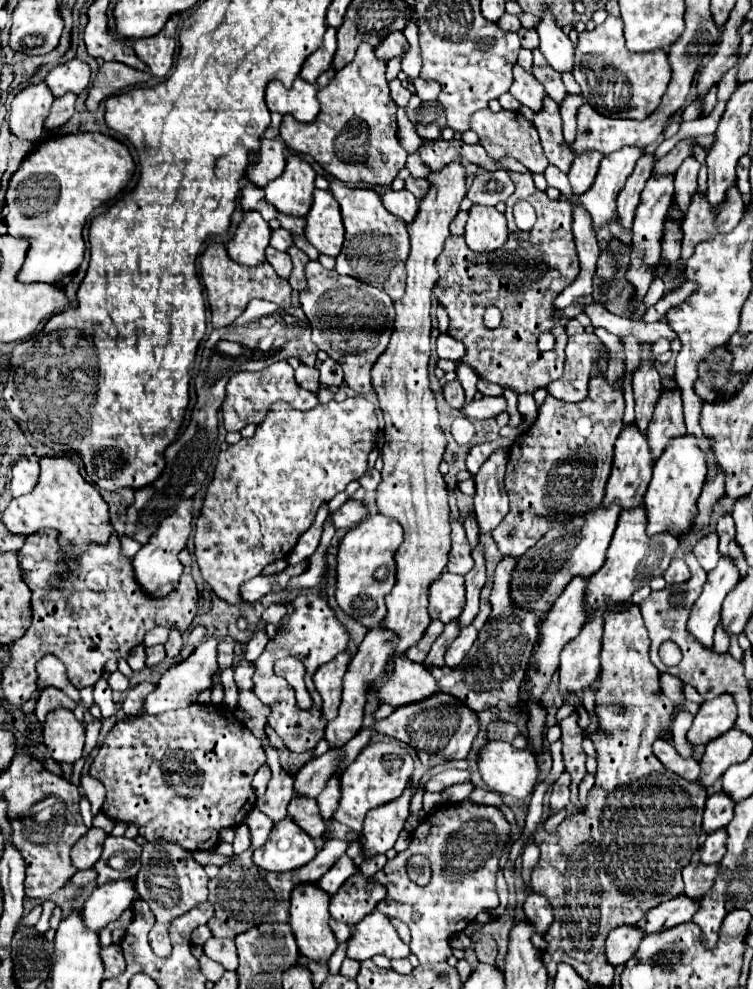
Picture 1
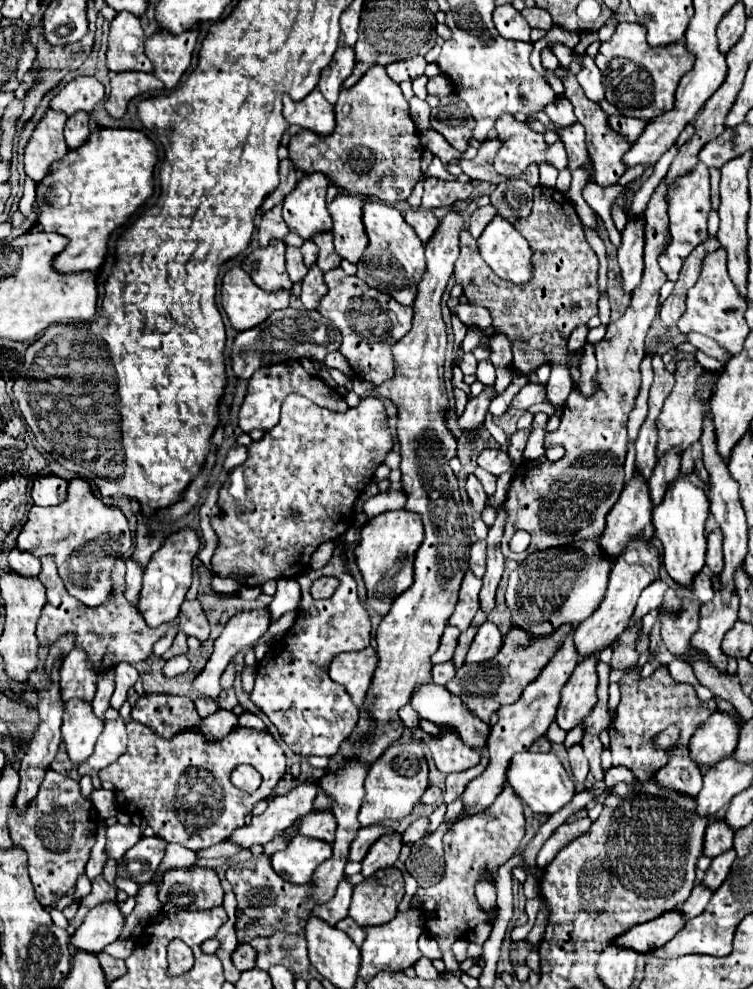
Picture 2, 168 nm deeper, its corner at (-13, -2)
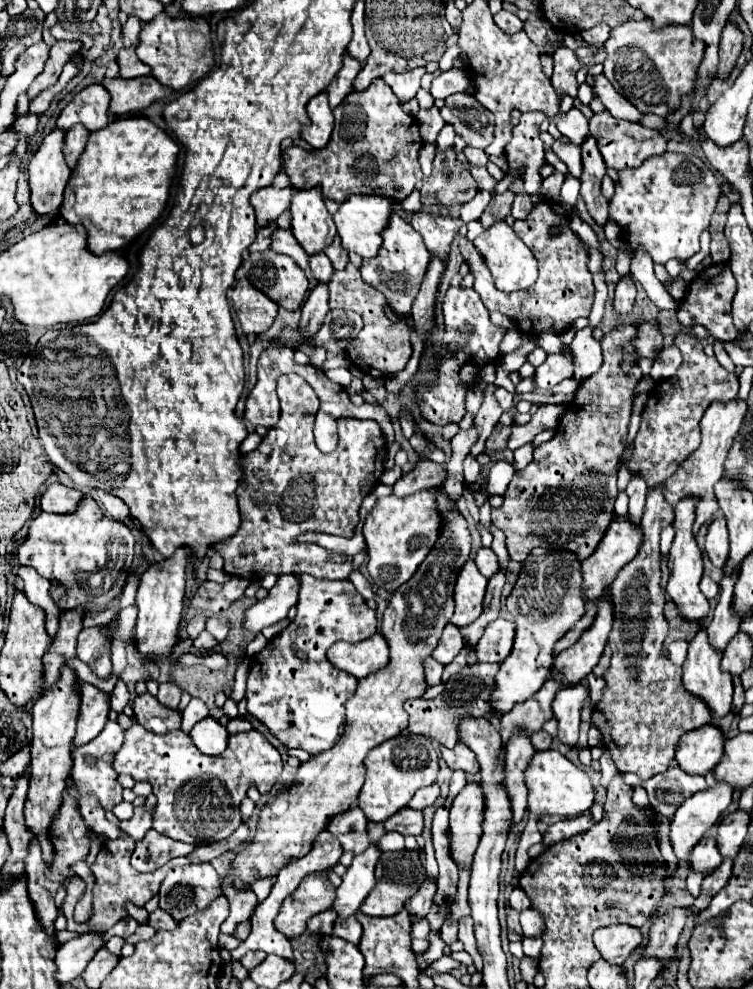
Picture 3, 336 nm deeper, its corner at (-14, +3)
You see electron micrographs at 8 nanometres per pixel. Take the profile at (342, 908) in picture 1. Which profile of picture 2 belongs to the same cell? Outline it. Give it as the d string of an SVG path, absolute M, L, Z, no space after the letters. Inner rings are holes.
M397 866L375 872L369 880L353 890L349 916L359 926L377 926L395 918L399 902L405 894L403 874Z

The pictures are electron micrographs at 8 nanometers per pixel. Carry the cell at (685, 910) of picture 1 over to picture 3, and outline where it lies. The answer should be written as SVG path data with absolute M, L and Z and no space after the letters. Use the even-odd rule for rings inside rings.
M608 925L594 933L594 945L598 947L600 955L616 965L622 965L634 949L642 947L642 943L642 929L632 925Z

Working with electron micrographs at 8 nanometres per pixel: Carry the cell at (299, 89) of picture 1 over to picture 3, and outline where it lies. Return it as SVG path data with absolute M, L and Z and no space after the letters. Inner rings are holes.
M322 91L316 97L312 97L306 111L310 117L310 125L302 129L300 133L302 139L308 141L312 147L326 147L334 127L334 117L332 117L332 109L328 105L326 93Z

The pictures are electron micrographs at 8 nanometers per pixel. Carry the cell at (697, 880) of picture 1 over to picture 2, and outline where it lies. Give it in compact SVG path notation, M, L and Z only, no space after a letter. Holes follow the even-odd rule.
M697 884L689 896L689 900L685 900L685 904L679 908L679 912L685 916L685 920L693 918L693 916L699 916L703 912L703 908L707 906L707 902L711 900L713 892L707 890L705 886Z

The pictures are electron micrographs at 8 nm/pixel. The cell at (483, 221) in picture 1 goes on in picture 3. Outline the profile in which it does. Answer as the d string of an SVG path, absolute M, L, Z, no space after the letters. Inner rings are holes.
M498 221L492 227L488 227L478 239L474 239L474 245L486 259L486 265L492 271L492 277L502 291L526 289L536 281L538 263L534 259L534 253L530 253L530 249L522 243L522 239L516 237L516 233L512 231L512 227L506 221Z

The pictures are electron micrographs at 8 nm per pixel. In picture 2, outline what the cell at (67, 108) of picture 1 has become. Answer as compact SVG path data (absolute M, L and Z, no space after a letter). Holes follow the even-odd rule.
M77 112L75 116L71 116L65 124L65 142L69 146L69 150L79 148L87 138L89 138L91 130L89 130L89 116L85 112Z

